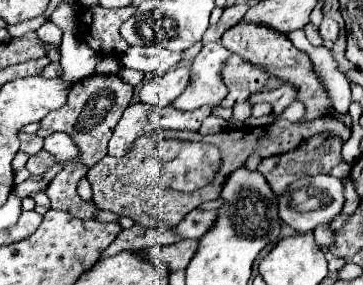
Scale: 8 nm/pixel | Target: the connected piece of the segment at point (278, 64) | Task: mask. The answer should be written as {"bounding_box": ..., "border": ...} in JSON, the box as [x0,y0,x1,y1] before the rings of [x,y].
{"bounding_box":[221,21,329,119],"border":[[[239,21],[237,25],[233,25],[231,29],[227,29],[221,37],[221,43],[223,47],[227,47],[231,53],[237,53],[245,59],[249,59],[251,63],[257,63],[257,65],[263,65],[269,69],[271,75],[291,83],[295,89],[297,89],[297,99],[305,103],[307,107],[307,113],[303,119],[315,119],[315,117],[321,117],[327,113],[329,109],[329,99],[325,95],[325,91],[321,89],[319,85],[319,79],[313,71],[313,61],[311,57],[305,53],[305,51],[299,51],[293,47],[293,43],[289,43],[287,35],[271,29],[271,27],[265,27],[265,25],[259,25],[259,23],[247,23],[247,21]]]}

